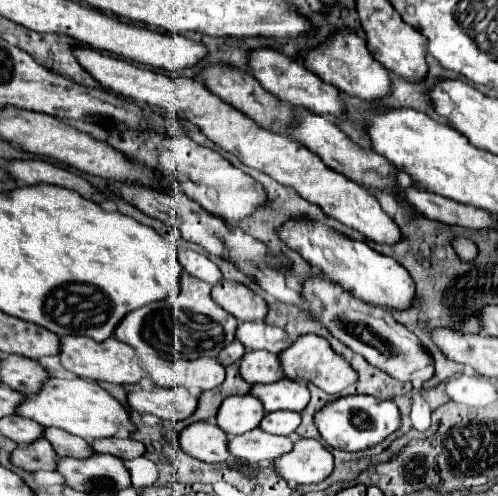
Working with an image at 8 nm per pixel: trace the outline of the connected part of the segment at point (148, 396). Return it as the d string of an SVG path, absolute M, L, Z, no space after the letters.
M135 386L133 390L127 392L127 402L139 414L149 412L163 420L173 422L189 418L197 408L197 398L191 396L185 388L163 388L163 386L153 386L151 390Z

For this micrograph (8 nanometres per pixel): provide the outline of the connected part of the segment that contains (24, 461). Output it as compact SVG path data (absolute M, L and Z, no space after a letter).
M39 438L35 440L35 444L25 446L25 448L15 448L11 452L11 464L27 472L55 470L55 462L57 462L57 454L45 438Z

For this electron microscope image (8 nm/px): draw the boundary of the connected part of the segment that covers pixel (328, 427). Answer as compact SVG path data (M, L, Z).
M349 394L325 404L321 410L315 412L313 422L325 444L345 452L357 452L369 448L387 438L391 432L395 432L401 426L399 410L393 400L381 400L367 394Z

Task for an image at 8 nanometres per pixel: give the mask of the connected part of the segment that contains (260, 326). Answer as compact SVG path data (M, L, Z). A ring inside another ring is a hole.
M243 322L235 330L235 336L247 350L267 350L273 354L283 352L293 342L285 330L265 322Z

